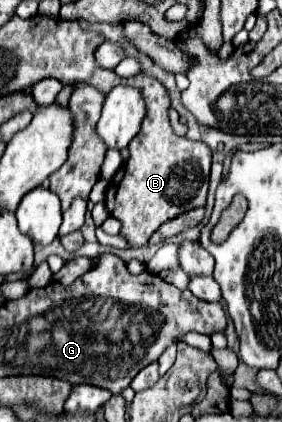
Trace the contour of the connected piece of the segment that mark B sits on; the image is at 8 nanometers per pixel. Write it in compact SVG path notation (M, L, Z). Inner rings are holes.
M136 75L124 79L124 83L142 91L148 113L142 119L142 129L138 131L136 139L132 139L128 145L130 159L118 169L110 183L106 207L110 215L122 223L120 235L128 241L128 245L142 247L164 221L174 219L190 209L204 207L212 153L202 141L174 135L168 121L170 97L158 79Z

